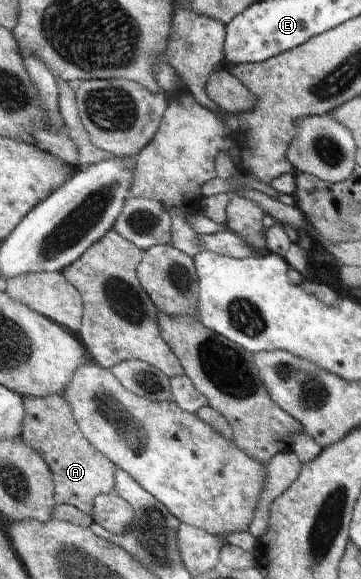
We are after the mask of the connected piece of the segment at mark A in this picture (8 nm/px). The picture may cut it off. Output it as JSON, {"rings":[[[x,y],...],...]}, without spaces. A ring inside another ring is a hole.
{"rings":[[[25,395],[25,414],[22,420],[22,433],[26,443],[42,454],[54,480],[54,499],[57,505],[70,504],[93,516],[94,500],[97,495],[113,492],[117,467],[101,454],[83,436],[71,407],[63,395],[34,397]]]}

